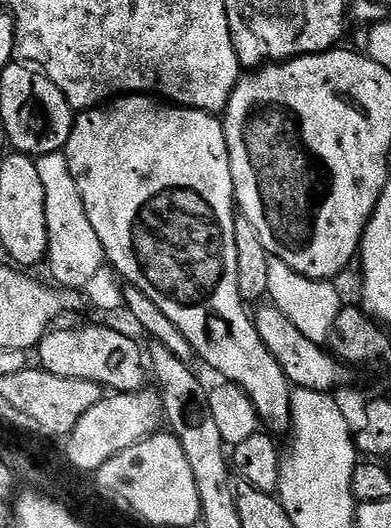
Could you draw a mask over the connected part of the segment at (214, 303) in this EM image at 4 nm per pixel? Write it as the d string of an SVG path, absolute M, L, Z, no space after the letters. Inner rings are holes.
M140 94L119 96L109 104L95 106L93 110L81 111L75 117L72 136L68 140L64 153L68 160L68 168L73 172L78 184L88 220L100 238L109 265L129 285L140 288L180 328L180 332L187 337L188 342L193 346L195 355L200 360L202 358L212 369L224 376L225 381L239 386L245 391L252 400L259 417L265 423L267 421L276 430L287 431L291 418L291 384L281 368L278 367L276 356L272 356L272 352L268 352L264 340L260 340L258 330L254 327L253 317L249 312L247 314L246 303L237 288L236 228L234 227L236 203L232 184L232 168L228 160L228 144L221 121L215 115L208 114L204 110L187 110L173 104L163 104L154 96Z

